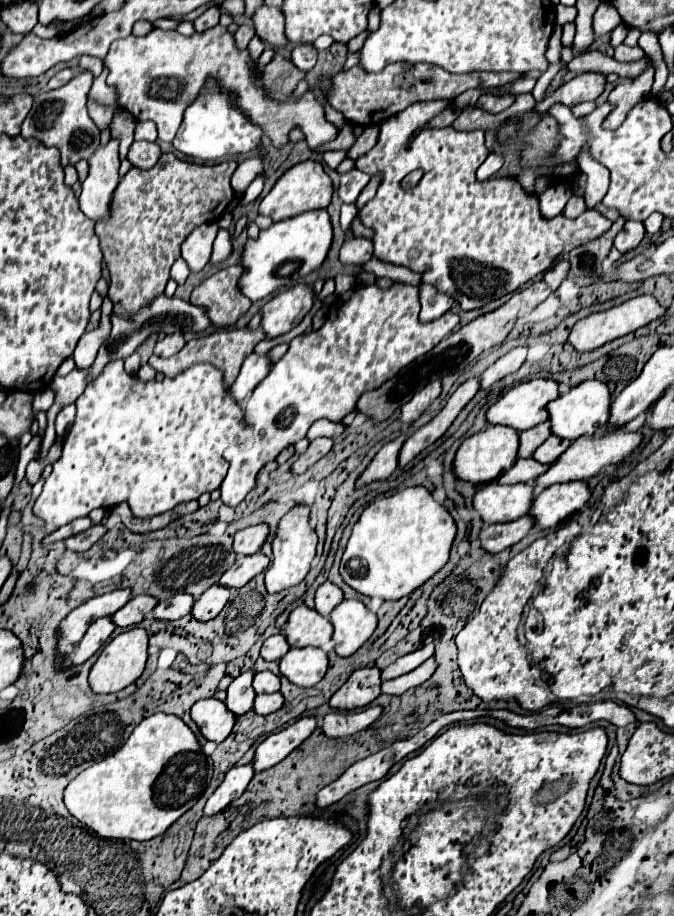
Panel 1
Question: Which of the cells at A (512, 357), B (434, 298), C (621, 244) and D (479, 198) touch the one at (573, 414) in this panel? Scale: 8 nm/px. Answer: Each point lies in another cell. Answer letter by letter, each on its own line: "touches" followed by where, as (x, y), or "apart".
A: apart
B: apart
C: apart
D: apart

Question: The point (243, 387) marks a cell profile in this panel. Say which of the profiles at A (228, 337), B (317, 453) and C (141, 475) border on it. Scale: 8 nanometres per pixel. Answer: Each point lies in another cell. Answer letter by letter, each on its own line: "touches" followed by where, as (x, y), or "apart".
A: touches (240, 370)
B: apart
C: touches (233, 396)

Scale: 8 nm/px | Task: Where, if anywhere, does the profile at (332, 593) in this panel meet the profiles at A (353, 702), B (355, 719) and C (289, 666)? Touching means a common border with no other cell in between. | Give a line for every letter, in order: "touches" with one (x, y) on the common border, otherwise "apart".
A: apart
B: apart
C: apart

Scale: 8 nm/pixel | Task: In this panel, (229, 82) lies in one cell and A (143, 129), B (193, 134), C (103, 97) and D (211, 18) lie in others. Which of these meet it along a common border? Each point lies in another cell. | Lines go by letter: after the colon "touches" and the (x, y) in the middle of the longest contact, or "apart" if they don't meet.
A: touches (153, 122)
B: touches (232, 99)
C: touches (110, 85)
D: touches (206, 30)

